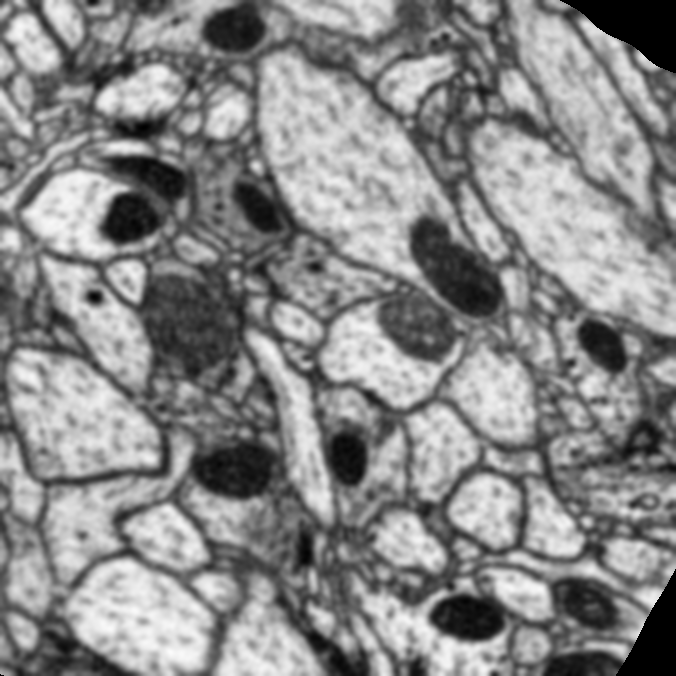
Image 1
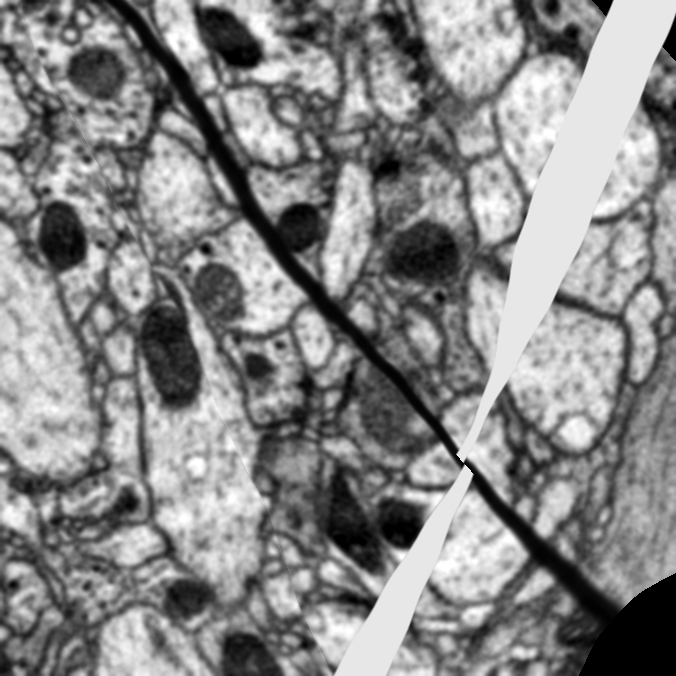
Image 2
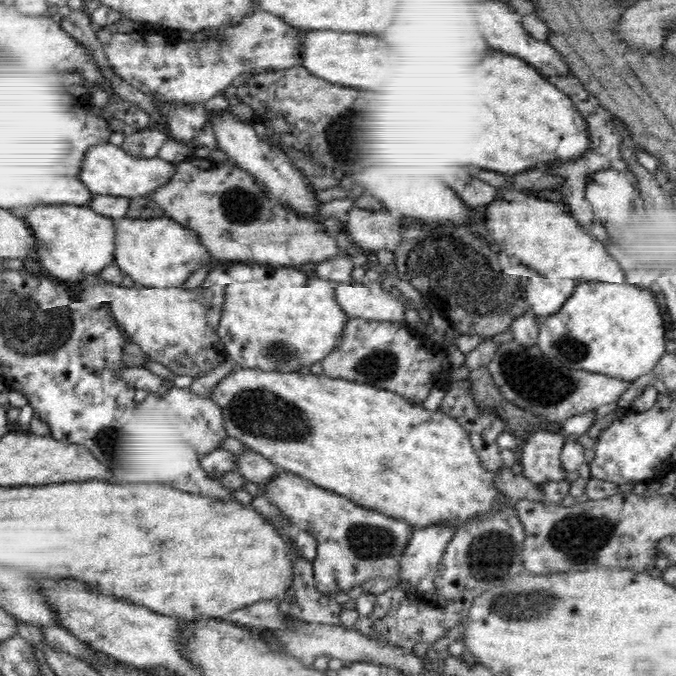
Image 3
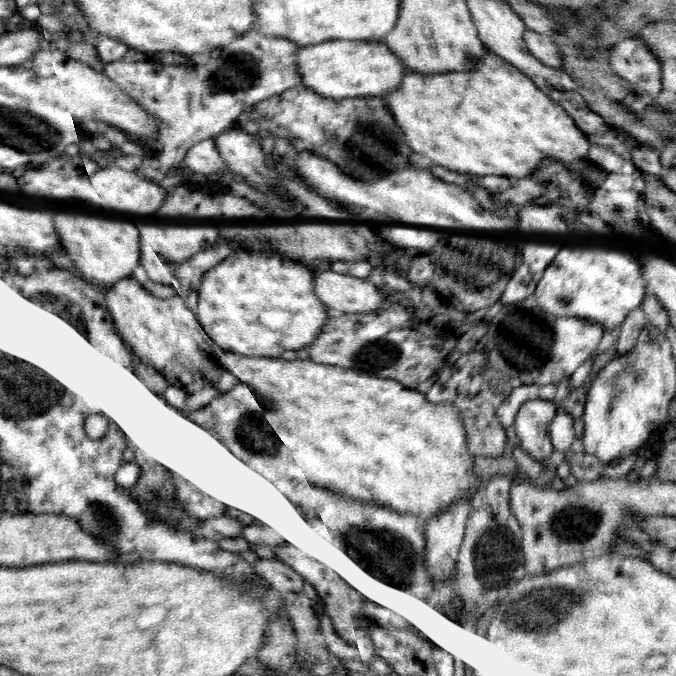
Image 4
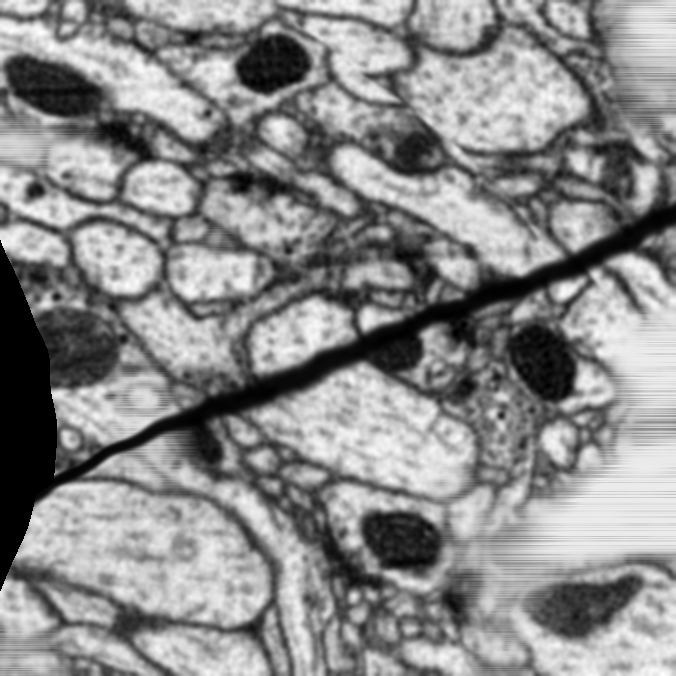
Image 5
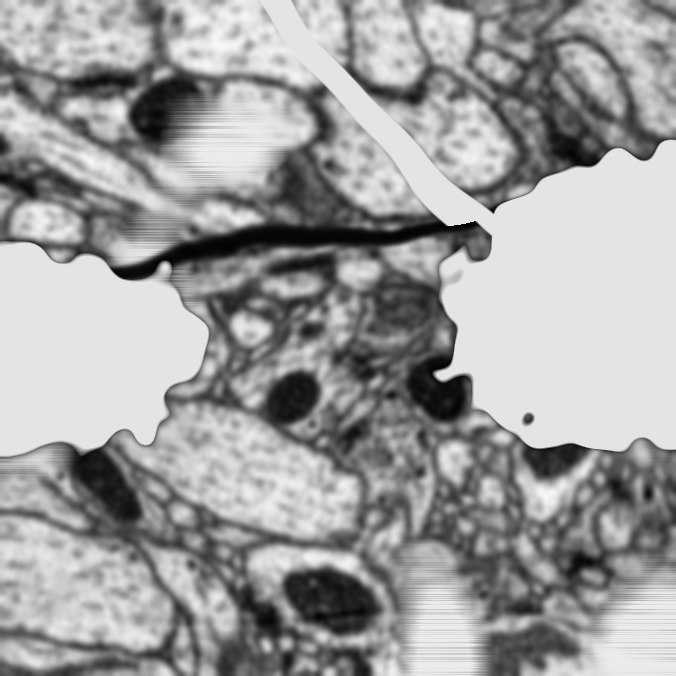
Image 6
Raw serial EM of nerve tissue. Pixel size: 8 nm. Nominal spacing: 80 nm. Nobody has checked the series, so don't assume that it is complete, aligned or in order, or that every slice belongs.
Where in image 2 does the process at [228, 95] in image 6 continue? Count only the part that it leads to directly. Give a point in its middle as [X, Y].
[497, 204]

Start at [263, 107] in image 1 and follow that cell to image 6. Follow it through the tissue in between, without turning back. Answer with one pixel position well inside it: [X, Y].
[235, 467]

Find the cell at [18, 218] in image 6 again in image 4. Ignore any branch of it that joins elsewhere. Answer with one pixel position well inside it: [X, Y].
[120, 195]

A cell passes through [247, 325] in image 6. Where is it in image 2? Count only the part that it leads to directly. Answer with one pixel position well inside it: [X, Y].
[310, 327]

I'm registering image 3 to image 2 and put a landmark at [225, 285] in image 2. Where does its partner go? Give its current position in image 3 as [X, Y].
[281, 342]

